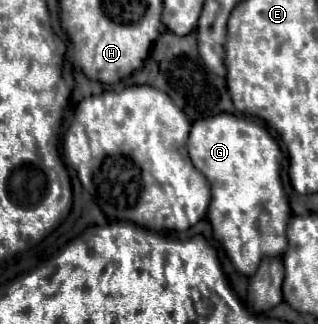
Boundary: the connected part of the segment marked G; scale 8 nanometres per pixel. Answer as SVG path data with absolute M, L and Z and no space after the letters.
M221 113L221 115L209 117L209 119L199 119L199 121L195 121L193 127L191 127L191 133L189 133L189 135L191 135L191 155L189 155L189 157L191 157L193 165L207 177L207 181L209 181L209 185L211 185L211 205L209 205L209 213L207 213L207 217L209 217L210 224L213 225L213 235L215 235L215 239L225 247L225 251L227 251L229 259L233 261L235 269L237 269L239 273L251 277L251 275L257 271L259 261L261 261L265 255L269 255L269 257L279 257L279 255L285 253L285 247L287 247L287 235L285 235L285 229L287 229L287 221L289 221L289 213L291 213L291 209L289 209L287 197L285 197L285 193L283 193L281 177L279 177L279 171L281 171L281 149L279 149L277 141L269 135L269 131L267 131L263 125L259 125L257 121L245 119L245 117L235 117L235 115L231 115L231 113Z

